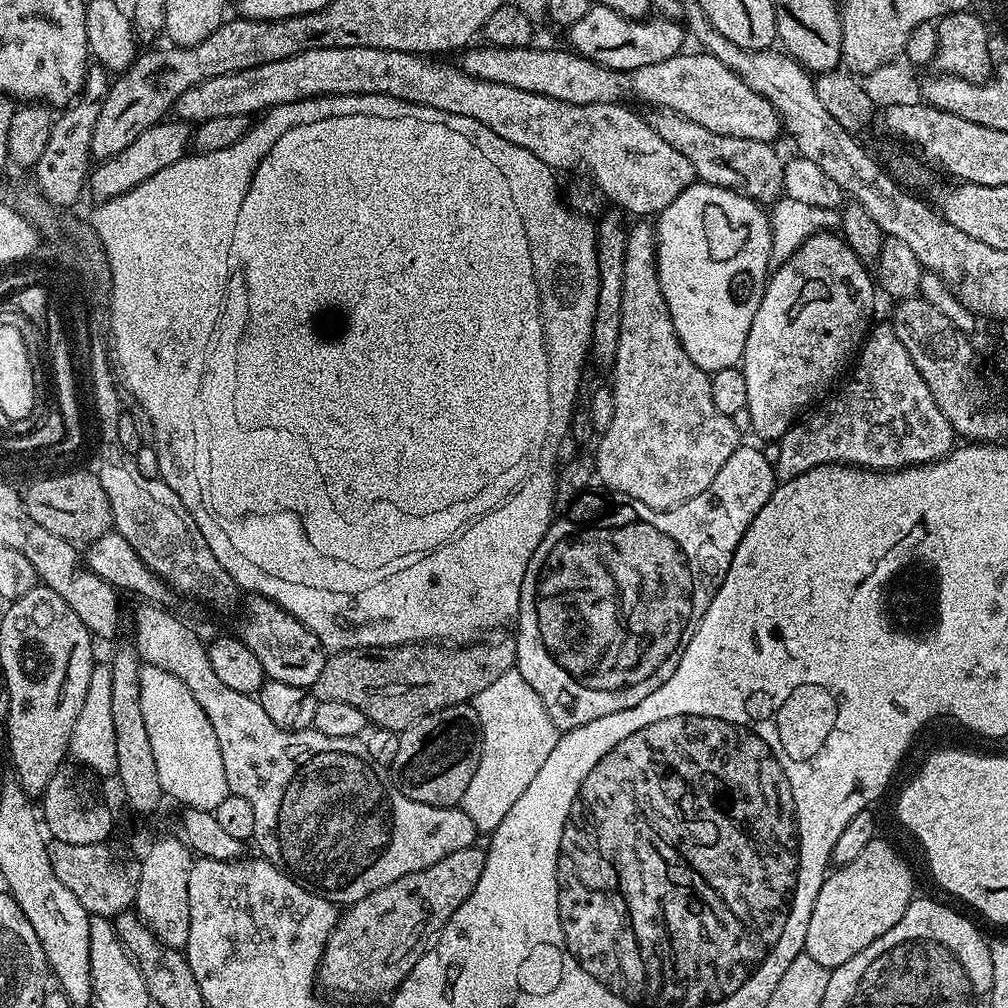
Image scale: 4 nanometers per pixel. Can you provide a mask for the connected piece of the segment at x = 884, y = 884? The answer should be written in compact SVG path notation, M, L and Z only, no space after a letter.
M883 838L872 840L854 862L839 865L825 876L810 914L810 926L806 926L804 952L829 970L842 966L842 962L850 962L854 954L866 950L870 942L882 938L906 914L913 898L911 866L894 845Z

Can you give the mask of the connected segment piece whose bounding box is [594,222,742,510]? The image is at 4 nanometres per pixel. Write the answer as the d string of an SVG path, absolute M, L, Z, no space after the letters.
M636 222L628 229L626 238L626 254L624 255L624 273L622 274L622 334L618 338L618 354L616 355L616 365L610 369L610 387L614 394L614 422L599 437L595 445L594 459L596 461L595 475L605 485L605 489L619 492L621 496L626 496L630 500L637 500L651 508L673 508L682 502L690 502L694 494L702 494L710 482L714 482L714 477L718 475L718 470L722 470L722 465L726 463L726 458L734 454L734 450L741 447L742 435L735 429L731 416L722 414L718 406L714 406L714 397L710 395L711 375L704 372L694 362L690 362L690 354L682 350L678 342L678 334L674 330L674 322L670 318L670 310L666 306L666 298L662 298L662 286L658 282L658 266L656 265L656 229L651 223Z

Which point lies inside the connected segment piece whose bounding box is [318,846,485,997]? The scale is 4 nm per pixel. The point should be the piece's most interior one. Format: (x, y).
(375, 944)

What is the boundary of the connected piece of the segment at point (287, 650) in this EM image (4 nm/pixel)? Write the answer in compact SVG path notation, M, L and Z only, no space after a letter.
M255 594L247 599L248 605L244 608L244 621L240 624L238 635L243 644L250 646L258 662L262 662L265 677L286 682L290 686L311 689L318 682L318 674L322 674L326 659L322 642L318 642L316 635L305 624L298 622L298 618L282 610L272 600Z

